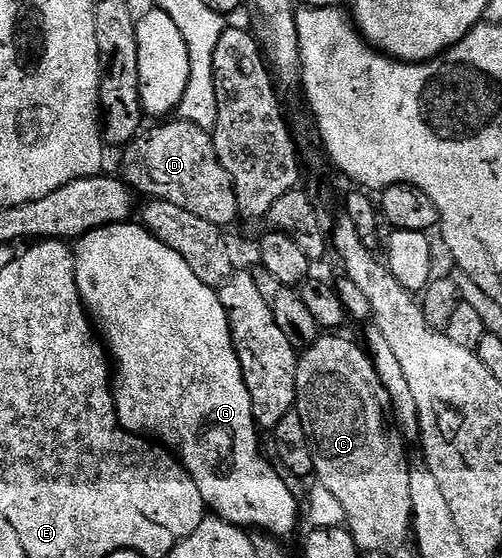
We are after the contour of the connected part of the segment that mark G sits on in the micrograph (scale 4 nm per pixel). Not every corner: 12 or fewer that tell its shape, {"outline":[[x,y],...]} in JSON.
{"outline":[[137,222],[76,241],[129,432],[286,538],[220,295]]}

